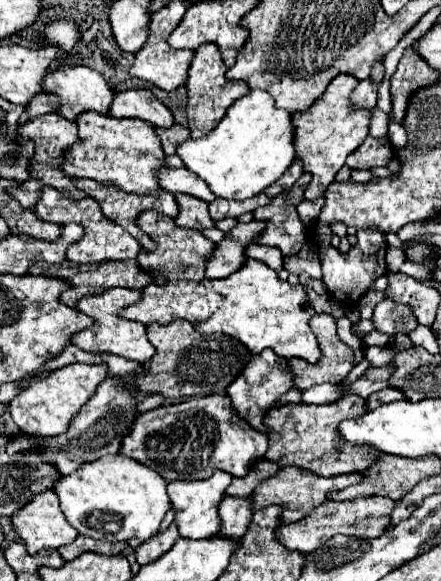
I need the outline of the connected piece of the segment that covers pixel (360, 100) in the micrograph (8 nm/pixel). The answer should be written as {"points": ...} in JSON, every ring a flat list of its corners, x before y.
{"points":[[370,77,366,81,360,81,358,87,352,93,352,105,354,107,366,107,374,109,376,105,376,93,378,93,378,83,374,83]]}

